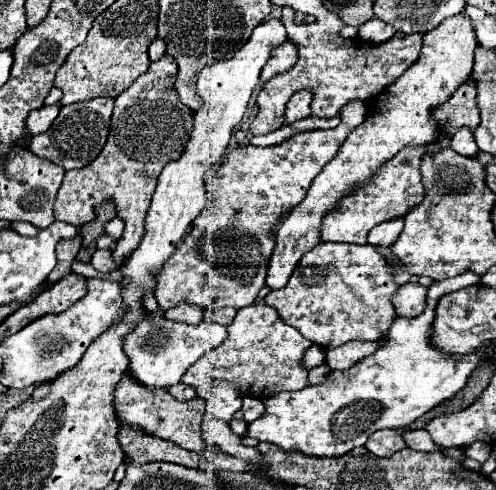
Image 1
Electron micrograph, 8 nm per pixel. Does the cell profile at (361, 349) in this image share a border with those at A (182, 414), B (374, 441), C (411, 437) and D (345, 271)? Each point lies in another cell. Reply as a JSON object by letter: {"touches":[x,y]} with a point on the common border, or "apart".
{"A":"apart","B":"apart","C":"apart","D":{"touches":[353,340]}}

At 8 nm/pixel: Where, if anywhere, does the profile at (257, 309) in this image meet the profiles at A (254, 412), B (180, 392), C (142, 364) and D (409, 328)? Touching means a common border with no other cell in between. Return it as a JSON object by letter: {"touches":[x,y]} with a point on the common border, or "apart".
{"A":{"touches":[253,396]},"B":{"touches":[190,386]},"C":{"touches":[205,352]},"D":{"touches":[286,391]}}

